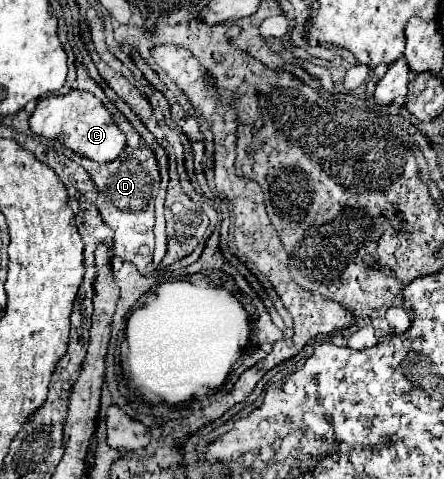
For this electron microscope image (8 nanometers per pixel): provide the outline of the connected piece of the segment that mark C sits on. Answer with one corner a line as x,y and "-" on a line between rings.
71,90
63,96
47,96
37,102
37,108
29,120
31,130
45,138
55,138
73,152
87,156
95,162
111,162
125,148
125,134
115,124
111,112
99,98
85,90

